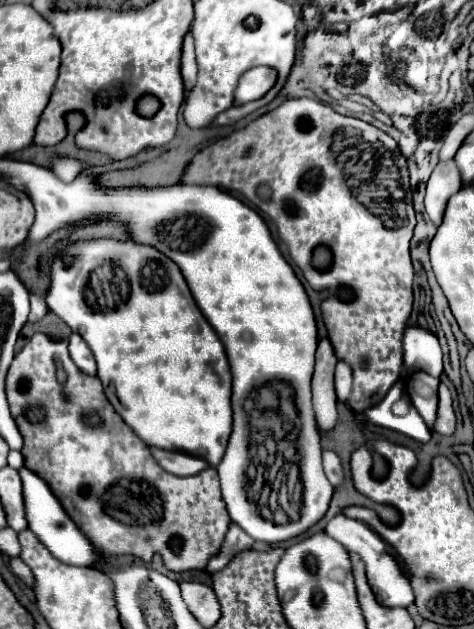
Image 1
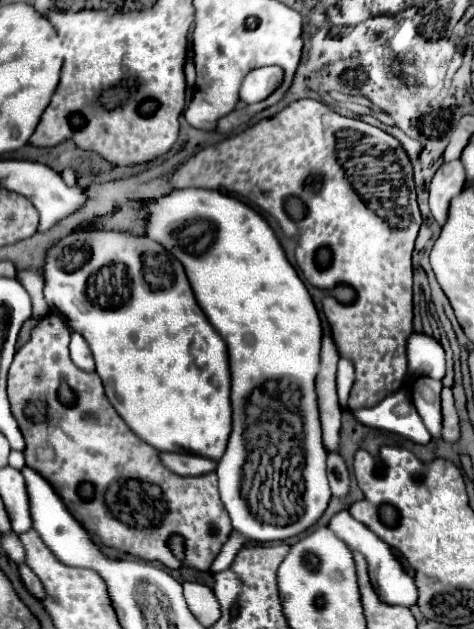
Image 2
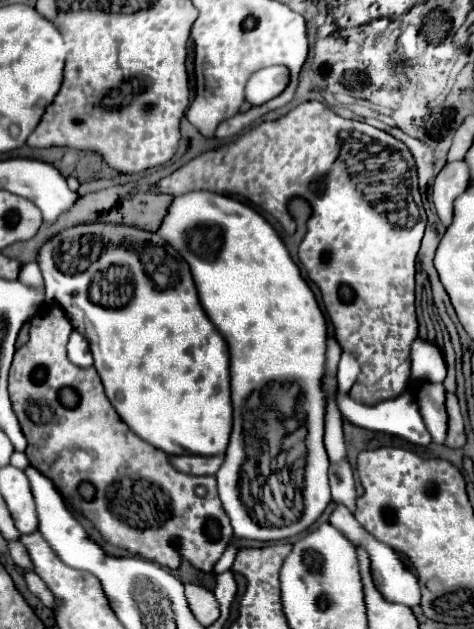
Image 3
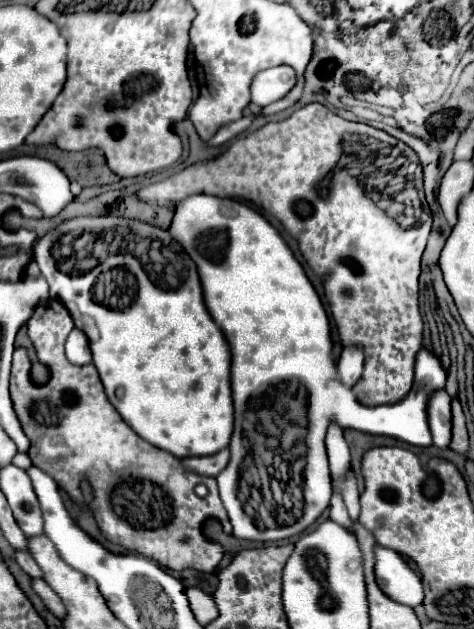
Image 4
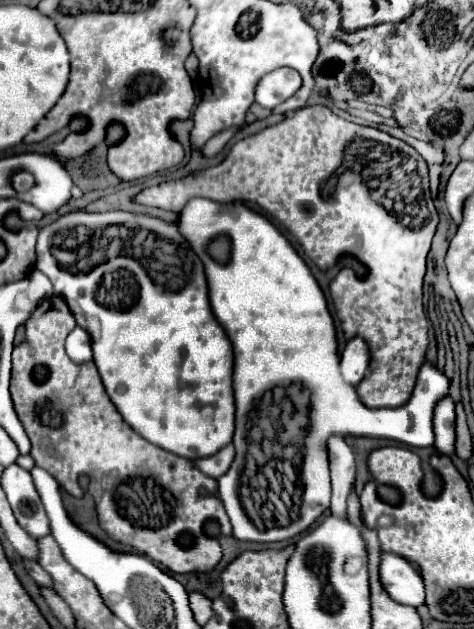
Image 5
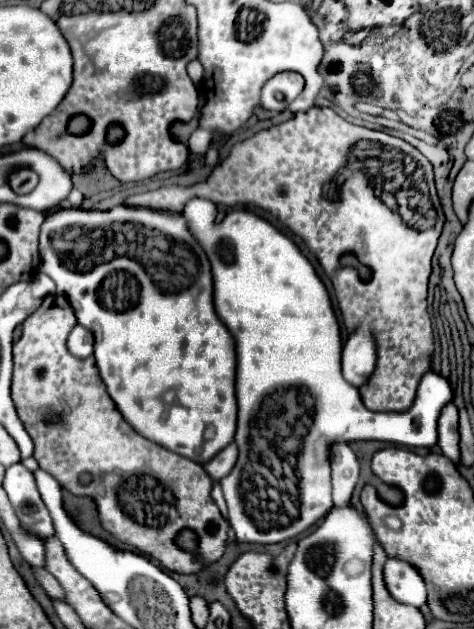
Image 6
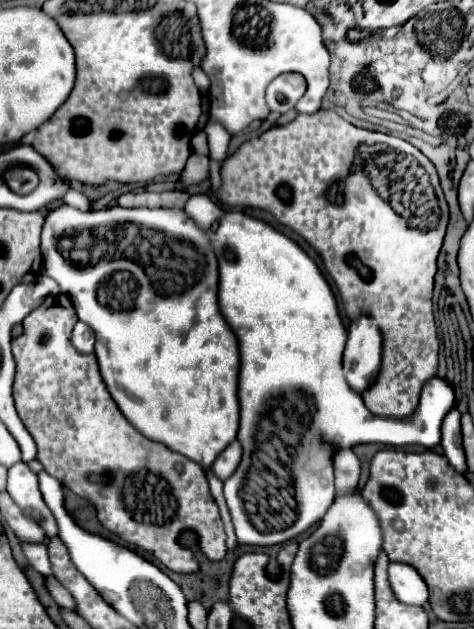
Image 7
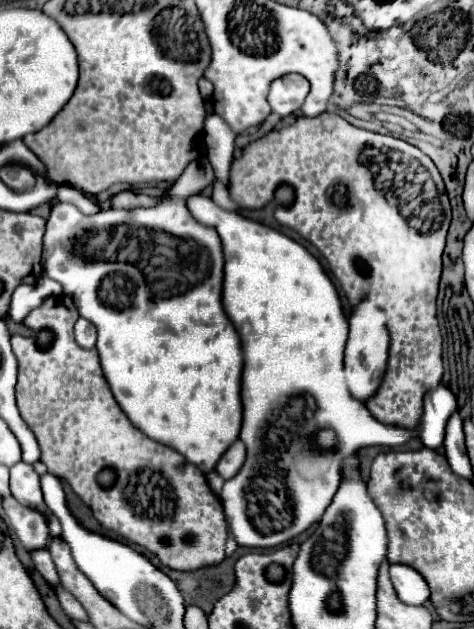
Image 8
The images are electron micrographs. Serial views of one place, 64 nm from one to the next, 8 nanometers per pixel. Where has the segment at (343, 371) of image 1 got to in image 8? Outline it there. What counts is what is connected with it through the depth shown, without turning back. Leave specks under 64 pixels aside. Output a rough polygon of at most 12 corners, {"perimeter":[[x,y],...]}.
{"perimeter":[[370,300],[350,316],[344,352],[350,394],[378,390],[388,330]]}

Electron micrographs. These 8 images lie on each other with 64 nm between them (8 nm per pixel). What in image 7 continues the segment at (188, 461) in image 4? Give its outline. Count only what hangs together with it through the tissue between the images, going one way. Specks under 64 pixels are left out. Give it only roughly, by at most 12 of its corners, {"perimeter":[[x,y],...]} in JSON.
{"perimeter":[[234,442],[210,466],[220,480],[232,476],[242,456]]}

